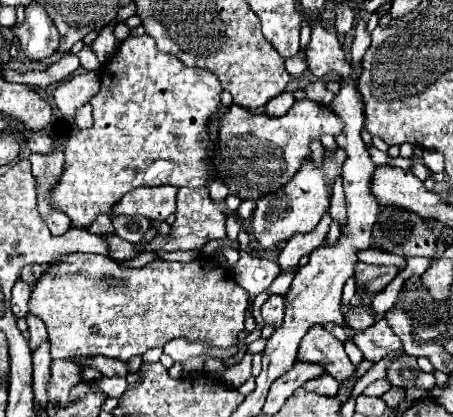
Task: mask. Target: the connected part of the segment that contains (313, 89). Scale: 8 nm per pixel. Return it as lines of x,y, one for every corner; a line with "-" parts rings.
317,80
317,82
309,84
309,86
305,88
305,92
307,92
307,98
309,98
309,100
319,102
319,104
331,104
331,102
335,100
335,94
331,94
331,92
327,90
327,86
325,86
323,80

